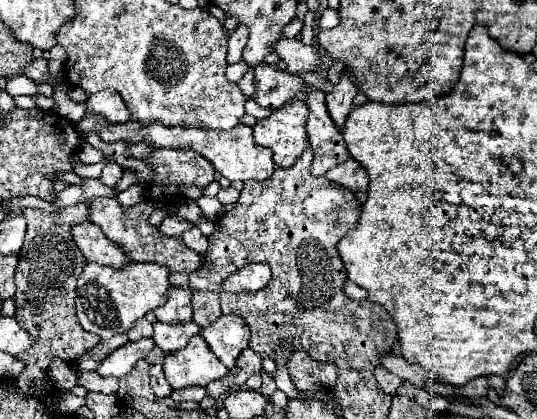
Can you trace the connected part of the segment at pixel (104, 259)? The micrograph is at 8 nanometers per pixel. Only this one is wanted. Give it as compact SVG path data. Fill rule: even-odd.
M91 221L75 225L73 237L87 261L95 261L99 265L109 265L113 269L123 269L127 263L131 263L127 253L119 245L111 243L103 235L103 231L99 231L99 227L95 227Z

